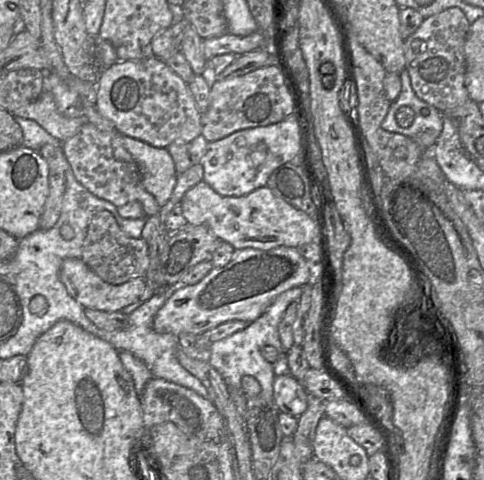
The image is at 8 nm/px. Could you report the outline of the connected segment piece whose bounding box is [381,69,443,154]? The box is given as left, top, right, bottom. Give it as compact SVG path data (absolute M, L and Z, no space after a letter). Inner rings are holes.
M406 69L401 72L400 77L401 92L391 103L381 127L386 131L408 136L420 146L423 154L423 150L435 143L443 129L443 113L415 94ZM401 107L410 107L415 113L413 123L406 128L399 126L396 121L397 110Z

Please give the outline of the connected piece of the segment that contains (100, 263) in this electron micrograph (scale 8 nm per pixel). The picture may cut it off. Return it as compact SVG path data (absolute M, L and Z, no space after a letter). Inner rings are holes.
M108 211L96 213L90 221L80 259L104 281L113 285L121 285L136 278L143 278L146 281L150 265L146 240L129 237Z

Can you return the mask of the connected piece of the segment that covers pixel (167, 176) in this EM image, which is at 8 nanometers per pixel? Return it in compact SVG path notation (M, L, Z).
M118 133L118 140L139 165L143 187L152 194L160 207L171 198L178 173L167 148L151 146L141 140Z

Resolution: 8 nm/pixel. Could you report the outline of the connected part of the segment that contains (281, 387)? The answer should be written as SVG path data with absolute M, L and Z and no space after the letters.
M291 374L276 376L274 380L274 401L282 413L299 417L310 401L310 395Z

